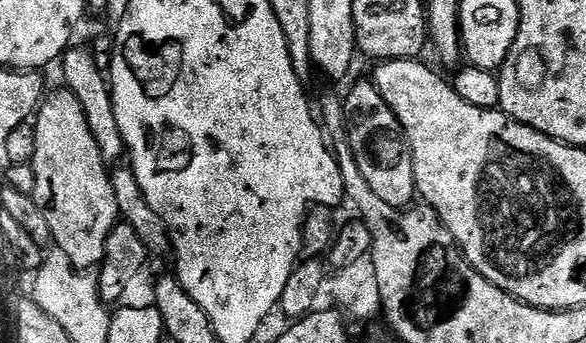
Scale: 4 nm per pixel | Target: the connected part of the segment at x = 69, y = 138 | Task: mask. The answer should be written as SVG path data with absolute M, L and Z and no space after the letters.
M59 87L55 93L47 92L42 104L38 106L33 118L34 138L34 174L36 187L33 191L34 202L40 211L44 211L44 219L48 219L48 231L53 244L70 260L70 264L79 271L90 271L98 267L104 259L104 247L109 232L120 221L116 207L116 191L112 191L110 182L111 170L108 162L102 158L100 147L92 130L88 127L88 118L84 116L84 107L80 107L80 99L72 95L72 91Z

